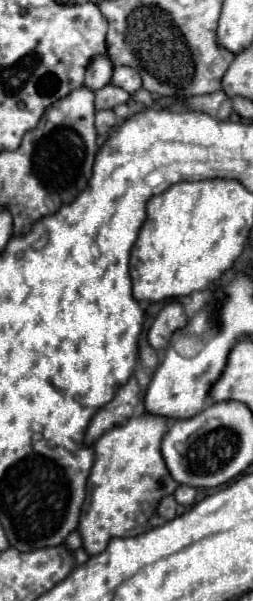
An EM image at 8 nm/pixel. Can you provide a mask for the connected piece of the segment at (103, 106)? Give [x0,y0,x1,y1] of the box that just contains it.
[94,84,130,110]

